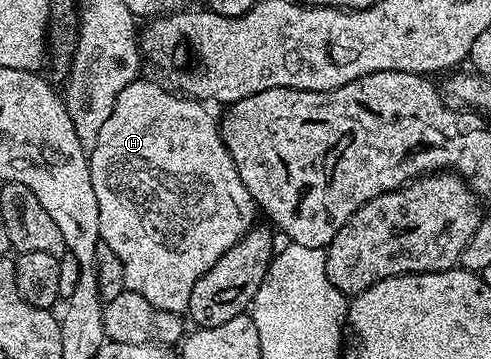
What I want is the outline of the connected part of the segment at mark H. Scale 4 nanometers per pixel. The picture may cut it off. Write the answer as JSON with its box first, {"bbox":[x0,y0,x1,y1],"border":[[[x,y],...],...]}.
{"bbox":[88,78,256,313],"border":[[[138,78],[127,82],[126,87],[120,89],[116,105],[112,105],[112,113],[108,113],[108,121],[100,125],[96,145],[88,151],[92,190],[96,192],[96,205],[100,205],[100,240],[108,245],[108,249],[112,249],[112,253],[116,253],[116,257],[120,257],[120,265],[124,265],[127,291],[140,293],[140,297],[152,301],[156,309],[182,313],[186,311],[188,297],[192,297],[192,285],[196,285],[196,281],[200,281],[200,277],[204,277],[204,273],[208,273],[208,269],[216,265],[218,258],[228,253],[228,249],[232,249],[232,245],[236,245],[255,226],[256,204],[248,189],[244,189],[244,181],[240,181],[240,173],[228,149],[222,144],[220,123],[216,115],[214,119],[213,113],[209,111],[211,108],[205,102],[185,94],[173,95],[170,91],[162,91],[158,83],[145,83],[142,79],[136,79]]]}

